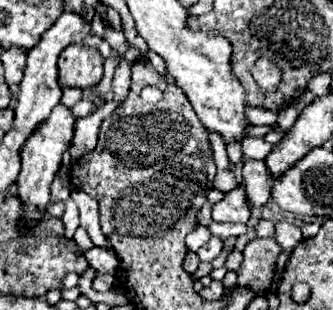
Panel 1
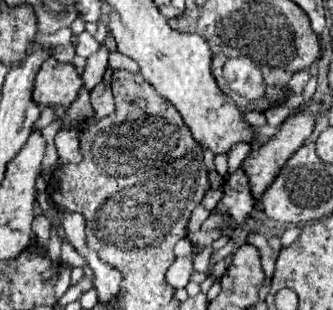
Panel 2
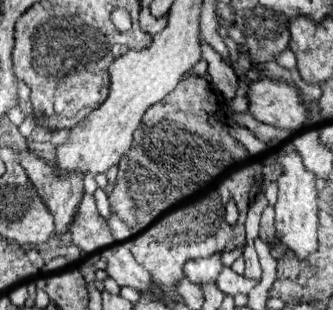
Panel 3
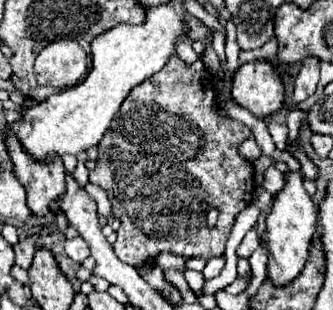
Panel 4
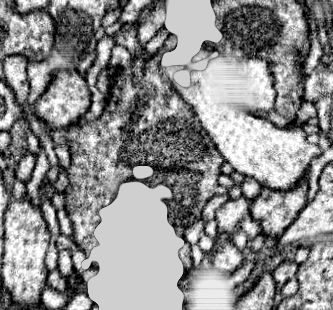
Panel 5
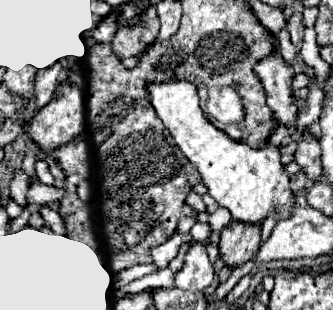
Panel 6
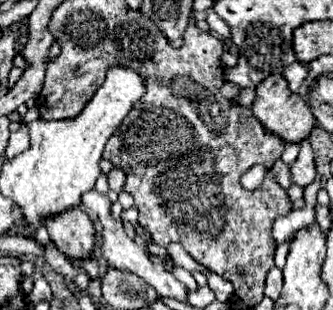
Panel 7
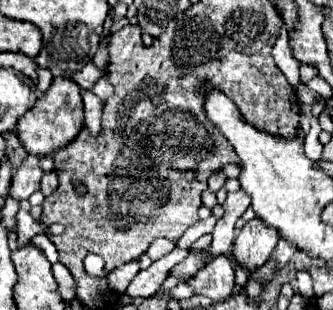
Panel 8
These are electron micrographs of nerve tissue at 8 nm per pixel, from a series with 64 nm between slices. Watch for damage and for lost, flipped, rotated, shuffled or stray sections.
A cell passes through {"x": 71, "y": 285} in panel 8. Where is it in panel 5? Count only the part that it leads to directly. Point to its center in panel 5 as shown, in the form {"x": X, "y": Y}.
{"x": 65, "y": 262}

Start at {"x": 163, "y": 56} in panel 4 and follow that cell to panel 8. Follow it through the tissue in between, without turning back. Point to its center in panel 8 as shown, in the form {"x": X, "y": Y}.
{"x": 285, "y": 190}

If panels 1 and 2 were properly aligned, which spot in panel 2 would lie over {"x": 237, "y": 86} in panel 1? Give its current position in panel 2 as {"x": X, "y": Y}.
{"x": 218, "y": 89}

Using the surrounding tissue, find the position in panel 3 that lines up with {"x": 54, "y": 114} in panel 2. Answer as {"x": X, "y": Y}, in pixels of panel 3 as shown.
{"x": 271, "y": 134}

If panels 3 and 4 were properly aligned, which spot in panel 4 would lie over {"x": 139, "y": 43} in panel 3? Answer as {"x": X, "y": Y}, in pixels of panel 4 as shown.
{"x": 127, "y": 13}

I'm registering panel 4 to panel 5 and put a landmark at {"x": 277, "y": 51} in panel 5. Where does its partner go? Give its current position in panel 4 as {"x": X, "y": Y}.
{"x": 39, "y": 33}

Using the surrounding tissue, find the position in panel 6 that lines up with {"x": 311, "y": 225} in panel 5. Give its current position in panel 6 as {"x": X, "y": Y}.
{"x": 272, "y": 251}

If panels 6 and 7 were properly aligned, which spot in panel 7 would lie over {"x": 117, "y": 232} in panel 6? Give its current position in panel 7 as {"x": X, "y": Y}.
{"x": 175, "y": 208}

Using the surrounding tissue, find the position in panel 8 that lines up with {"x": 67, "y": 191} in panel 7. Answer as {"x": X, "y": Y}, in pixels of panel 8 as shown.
{"x": 267, "y": 192}

